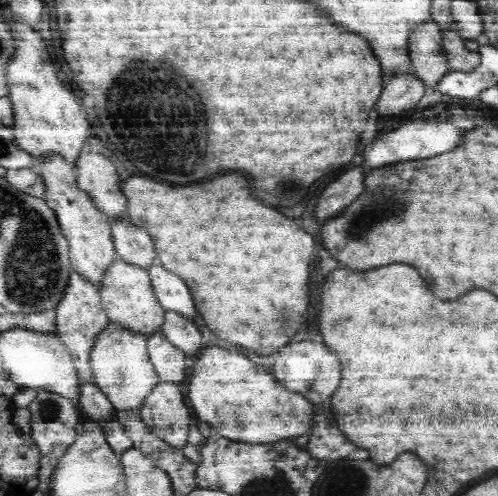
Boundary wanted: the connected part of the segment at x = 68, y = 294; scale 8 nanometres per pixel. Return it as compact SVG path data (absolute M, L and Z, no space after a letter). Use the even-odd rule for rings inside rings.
M73 272L68 280L67 290L64 290L64 297L55 307L56 330L61 342L68 348L68 352L74 359L74 366L78 373L79 381L92 382L94 373L90 366L90 354L92 346L95 346L96 338L108 327L109 318L104 312L103 302L100 298L99 285L85 280L76 272Z

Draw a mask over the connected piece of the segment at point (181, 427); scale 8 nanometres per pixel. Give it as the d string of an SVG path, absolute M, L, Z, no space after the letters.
M159 381L137 411L150 432L160 440L181 449L188 443L192 414L178 384Z

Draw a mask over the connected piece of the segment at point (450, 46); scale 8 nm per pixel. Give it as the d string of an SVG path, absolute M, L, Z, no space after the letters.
M450 27L441 28L443 34L442 50L445 50L452 71L474 70L480 64L478 51L472 52L464 47L464 39Z

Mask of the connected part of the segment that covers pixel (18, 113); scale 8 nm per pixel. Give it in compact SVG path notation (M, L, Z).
M15 14L9 22L12 22L12 34L15 34L13 22L20 26L20 34L24 34L24 54L20 54L20 58L16 58L16 66L12 66L12 98L9 98L14 109L14 124L11 127L16 144L34 159L58 155L76 168L85 144L92 140L84 104L58 79L40 33L32 30Z

